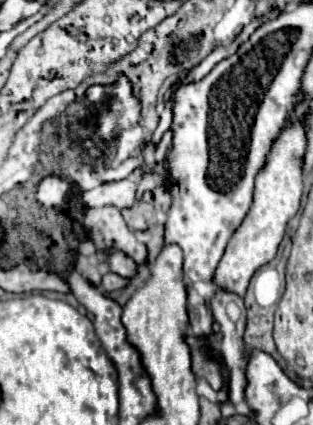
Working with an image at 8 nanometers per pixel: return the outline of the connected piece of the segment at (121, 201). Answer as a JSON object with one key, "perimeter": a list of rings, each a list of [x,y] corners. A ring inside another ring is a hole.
{"perimeter":[[[132,180],[106,182],[92,190],[84,190],[82,202],[86,208],[102,208],[102,206],[114,206],[118,210],[132,208],[132,204],[136,202],[136,184]]]}

